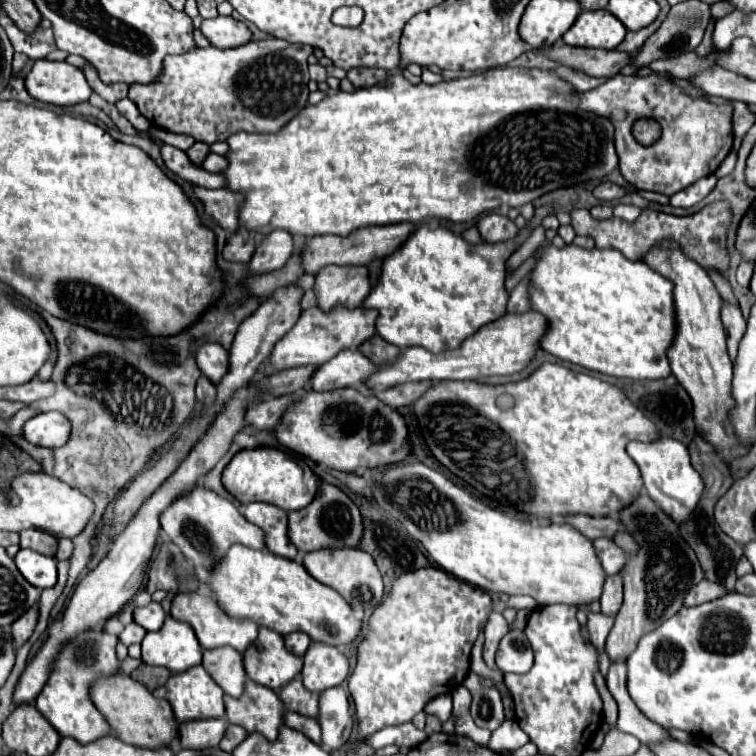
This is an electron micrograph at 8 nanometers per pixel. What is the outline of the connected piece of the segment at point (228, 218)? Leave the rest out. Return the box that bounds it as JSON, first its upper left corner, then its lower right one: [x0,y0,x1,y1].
[194,187,244,233]

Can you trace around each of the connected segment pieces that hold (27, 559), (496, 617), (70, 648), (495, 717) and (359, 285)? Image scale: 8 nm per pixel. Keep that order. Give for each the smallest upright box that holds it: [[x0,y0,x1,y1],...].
[[14,549,56,589],[482,613,508,669],[36,629,120,743],[462,671,504,731],[314,265,372,311]]

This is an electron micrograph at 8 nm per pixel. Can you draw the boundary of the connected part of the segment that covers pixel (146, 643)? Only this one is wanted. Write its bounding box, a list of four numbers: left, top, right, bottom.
[142,615,202,673]

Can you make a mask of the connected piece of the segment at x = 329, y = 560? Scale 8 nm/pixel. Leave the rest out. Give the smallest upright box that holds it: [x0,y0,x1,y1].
[302,547,384,611]

